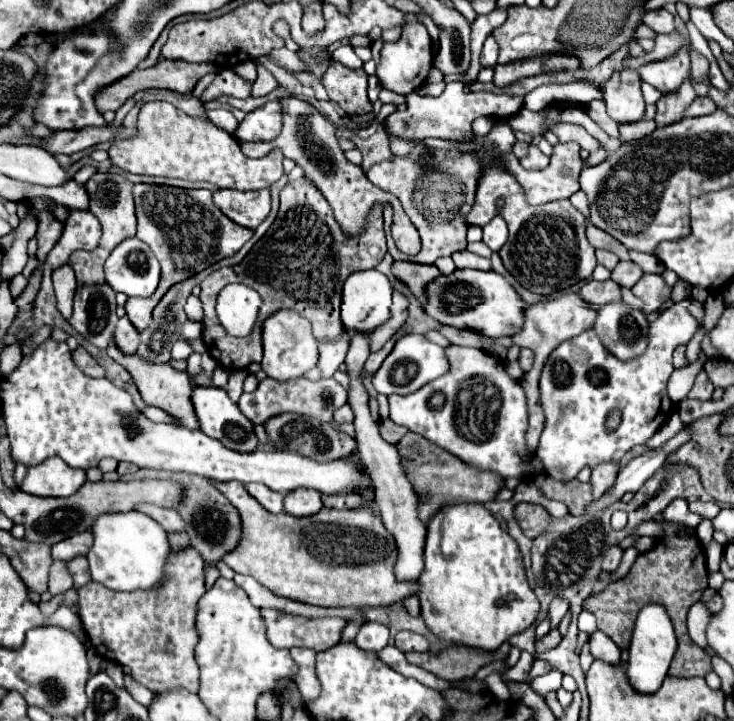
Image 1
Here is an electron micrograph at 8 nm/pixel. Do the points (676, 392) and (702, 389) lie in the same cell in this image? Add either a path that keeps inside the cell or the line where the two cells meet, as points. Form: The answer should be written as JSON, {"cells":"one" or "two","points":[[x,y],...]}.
{"cells":"two","points":[[687,398],[690,389],[692,389],[692,387],[694,386],[696,375],[704,368]]}

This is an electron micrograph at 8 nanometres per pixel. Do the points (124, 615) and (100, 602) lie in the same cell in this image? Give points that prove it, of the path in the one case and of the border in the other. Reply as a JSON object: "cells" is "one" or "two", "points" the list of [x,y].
{"cells":"one","points":[[119,622]]}

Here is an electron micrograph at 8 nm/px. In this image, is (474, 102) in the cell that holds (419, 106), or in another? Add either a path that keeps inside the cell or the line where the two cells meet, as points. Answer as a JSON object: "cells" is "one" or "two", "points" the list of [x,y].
{"cells":"one","points":[[447,107]]}

